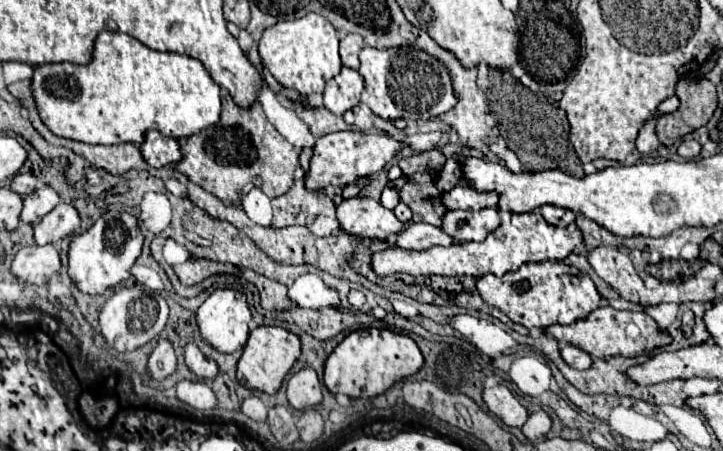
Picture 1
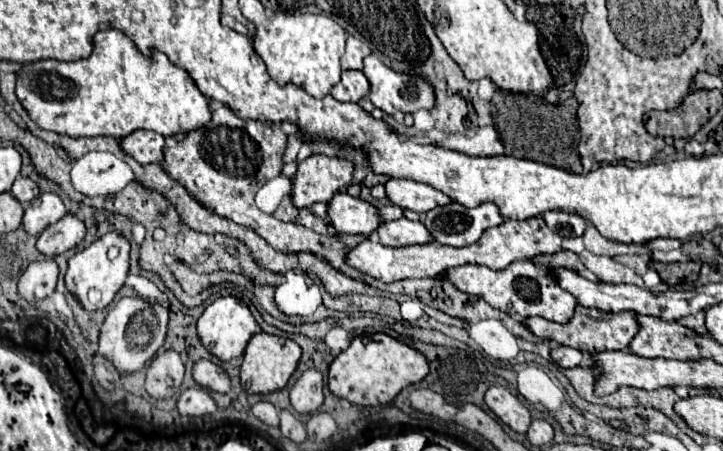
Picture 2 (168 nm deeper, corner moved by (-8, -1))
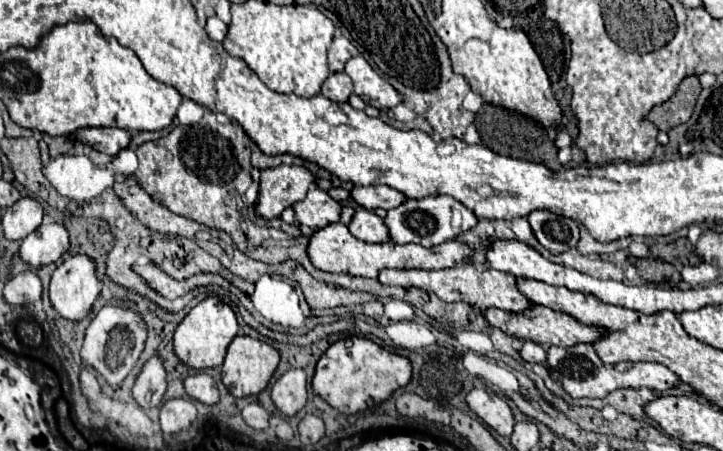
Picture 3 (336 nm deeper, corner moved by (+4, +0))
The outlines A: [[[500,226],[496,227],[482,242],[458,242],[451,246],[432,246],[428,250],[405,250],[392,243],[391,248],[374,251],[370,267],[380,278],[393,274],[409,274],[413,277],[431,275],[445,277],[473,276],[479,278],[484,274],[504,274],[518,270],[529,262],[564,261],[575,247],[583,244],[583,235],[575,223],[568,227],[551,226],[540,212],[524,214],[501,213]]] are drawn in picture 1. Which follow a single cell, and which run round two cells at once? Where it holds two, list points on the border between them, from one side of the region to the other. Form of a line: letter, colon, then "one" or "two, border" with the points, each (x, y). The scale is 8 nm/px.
A: one

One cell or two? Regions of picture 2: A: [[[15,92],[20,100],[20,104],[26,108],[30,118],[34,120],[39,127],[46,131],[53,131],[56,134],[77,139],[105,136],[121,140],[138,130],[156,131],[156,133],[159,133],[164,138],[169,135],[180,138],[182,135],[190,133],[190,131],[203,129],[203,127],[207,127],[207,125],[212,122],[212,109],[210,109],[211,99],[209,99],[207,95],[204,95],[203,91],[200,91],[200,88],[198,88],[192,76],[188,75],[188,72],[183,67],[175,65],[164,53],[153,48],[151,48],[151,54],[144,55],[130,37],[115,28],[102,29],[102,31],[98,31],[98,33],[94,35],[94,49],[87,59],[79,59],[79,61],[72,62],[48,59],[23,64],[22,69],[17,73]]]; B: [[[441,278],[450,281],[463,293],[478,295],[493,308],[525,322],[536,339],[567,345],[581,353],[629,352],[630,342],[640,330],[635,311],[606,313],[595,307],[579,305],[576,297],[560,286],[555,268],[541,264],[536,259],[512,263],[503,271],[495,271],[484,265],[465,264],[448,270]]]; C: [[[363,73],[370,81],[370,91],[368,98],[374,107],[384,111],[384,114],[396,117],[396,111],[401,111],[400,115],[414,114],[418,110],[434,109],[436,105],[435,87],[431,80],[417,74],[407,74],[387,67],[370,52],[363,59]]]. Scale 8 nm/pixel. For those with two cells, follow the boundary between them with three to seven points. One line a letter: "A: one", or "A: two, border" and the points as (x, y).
A: one
B: two, border (578, 303), (573, 315), (564, 323), (542, 316), (531, 316), (524, 321)
C: one

